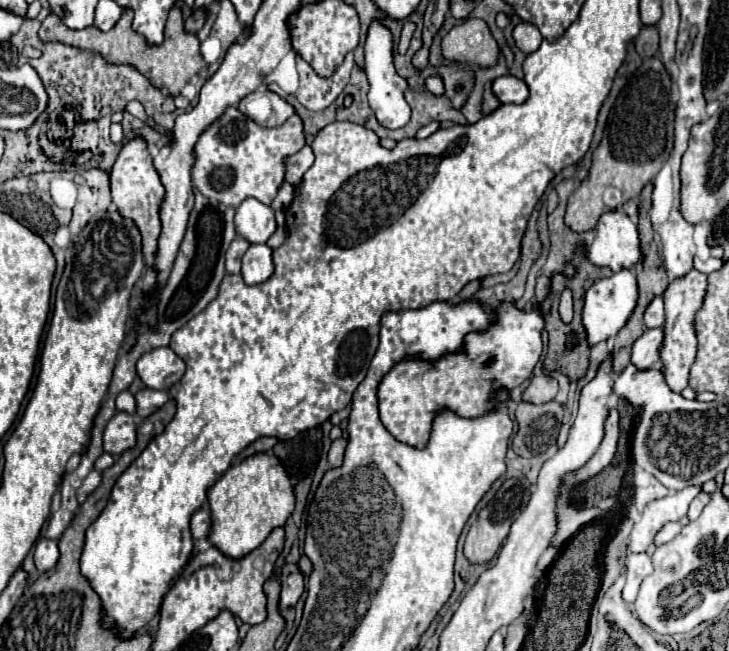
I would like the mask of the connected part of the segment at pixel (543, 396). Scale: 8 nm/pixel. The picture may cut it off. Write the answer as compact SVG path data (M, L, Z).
M533 376L523 392L523 400L531 404L545 404L557 394L557 380L551 376Z

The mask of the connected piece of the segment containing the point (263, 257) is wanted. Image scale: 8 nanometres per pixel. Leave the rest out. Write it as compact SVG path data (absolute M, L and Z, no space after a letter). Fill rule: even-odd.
M251 244L249 250L243 256L243 266L241 266L241 276L245 284L257 286L269 280L273 274L273 258L271 258L271 248L267 244Z

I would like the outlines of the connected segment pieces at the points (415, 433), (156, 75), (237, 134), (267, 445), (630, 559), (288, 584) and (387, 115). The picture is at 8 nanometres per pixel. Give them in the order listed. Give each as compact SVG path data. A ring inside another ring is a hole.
M505 302L497 310L497 322L487 332L467 334L465 352L445 356L437 364L425 360L399 362L379 384L381 422L397 440L423 448L439 408L451 408L465 418L493 410L493 392L497 388L505 386L511 390L531 376L543 348L541 330L543 318L537 310L525 312Z
M171 8L167 24L165 24L165 42L161 46L153 46L149 48L145 44L145 38L135 34L131 30L131 20L133 20L133 12L125 10L123 16L119 18L119 22L109 30L109 32L101 32L95 26L89 26L85 30L69 30L55 14L49 14L41 28L39 28L39 38L41 42L63 42L69 46L75 46L79 50L89 50L95 52L99 56L103 56L109 64L127 64L133 66L135 70L139 70L145 78L149 78L149 82L155 88L165 88L169 92L171 98L179 96L183 86L201 70L207 68L205 60L199 54L199 40L193 34L187 34L183 30L183 16L179 8Z
M229 106L211 126L207 126L207 130L197 138L197 146L193 146L193 186L205 194L205 198L227 206L237 208L249 196L269 206L285 180L283 160L299 152L303 146L303 122L297 114L277 128L263 128L241 114L235 106Z
M259 438L253 442L251 446L251 454L259 454L259 452L269 452L273 446L277 444L275 438Z
M645 552L643 554L629 554L625 558L625 564L627 564L627 582L621 590L621 598L625 604L631 606L637 598L637 590L639 590L641 580L653 572L653 564Z
M297 570L297 572L291 572L285 580L283 580L283 590L281 590L281 600L279 600L279 608L285 610L289 606L295 606L297 600L301 598L303 594L303 574Z
M373 22L371 28L369 28L369 34L367 34L367 42L365 42L365 74L367 74L367 80L369 80L367 100L369 100L369 106L375 112L377 122L381 126L389 128L389 130L403 128L409 122L409 116L411 116L409 104L403 98L403 92L409 88L409 84L393 68L393 38L391 38L391 32L387 28L383 28L379 22Z

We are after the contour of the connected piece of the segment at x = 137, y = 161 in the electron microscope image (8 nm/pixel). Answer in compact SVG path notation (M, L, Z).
M135 138L127 142L121 148L121 154L111 170L111 196L113 204L117 206L119 214L125 218L131 218L143 236L143 254L153 256L157 250L157 238L161 232L161 220L159 220L159 206L163 202L165 188L159 180L157 170L153 168L153 160L147 152L147 144L141 138Z

